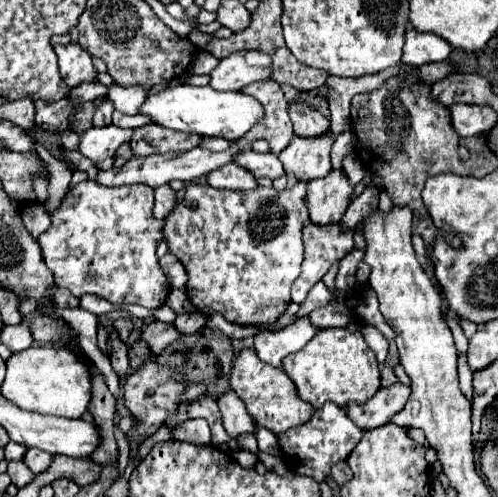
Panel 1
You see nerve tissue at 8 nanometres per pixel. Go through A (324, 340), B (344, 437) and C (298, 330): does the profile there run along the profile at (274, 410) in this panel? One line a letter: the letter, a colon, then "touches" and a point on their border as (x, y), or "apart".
A: touches (296, 388)
B: touches (297, 425)
C: touches (262, 360)

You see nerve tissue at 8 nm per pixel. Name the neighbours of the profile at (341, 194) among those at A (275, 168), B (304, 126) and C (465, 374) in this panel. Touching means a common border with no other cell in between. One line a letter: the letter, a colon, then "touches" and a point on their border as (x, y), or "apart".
A: apart
B: apart
C: apart

